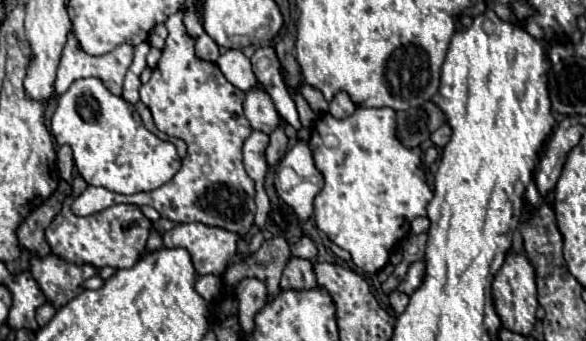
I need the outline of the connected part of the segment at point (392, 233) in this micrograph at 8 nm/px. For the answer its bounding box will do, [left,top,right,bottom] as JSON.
[308,107,432,275]

